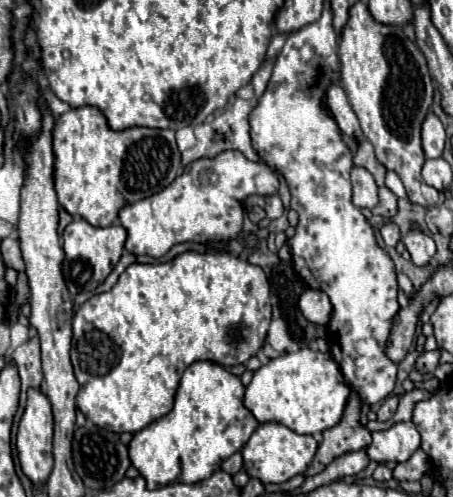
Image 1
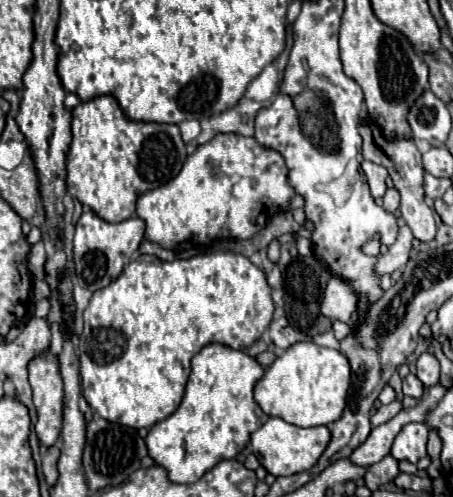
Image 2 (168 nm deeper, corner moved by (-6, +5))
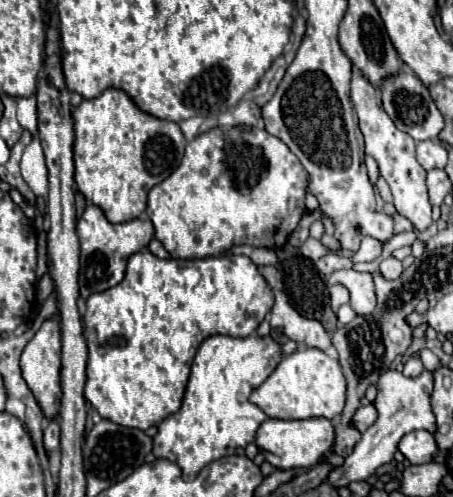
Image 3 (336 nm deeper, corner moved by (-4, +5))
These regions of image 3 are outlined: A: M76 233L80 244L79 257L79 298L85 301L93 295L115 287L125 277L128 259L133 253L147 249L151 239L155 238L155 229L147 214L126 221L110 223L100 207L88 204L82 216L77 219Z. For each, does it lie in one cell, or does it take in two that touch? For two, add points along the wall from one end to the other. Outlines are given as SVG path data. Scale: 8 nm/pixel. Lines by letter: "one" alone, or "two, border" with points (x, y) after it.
A: one

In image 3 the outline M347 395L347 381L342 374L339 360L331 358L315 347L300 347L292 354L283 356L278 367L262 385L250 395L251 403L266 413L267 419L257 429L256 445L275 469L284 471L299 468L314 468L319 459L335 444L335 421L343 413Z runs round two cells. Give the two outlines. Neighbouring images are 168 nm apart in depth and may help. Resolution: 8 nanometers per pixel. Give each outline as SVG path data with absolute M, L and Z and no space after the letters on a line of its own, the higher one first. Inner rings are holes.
M300 347L283 356L278 367L250 395L251 403L260 407L267 418L302 420L324 417L336 421L343 413L347 381L339 360L315 347Z
M324 417L302 420L267 418L257 429L256 445L275 469L284 471L299 468L314 468L319 459L335 444L335 421Z

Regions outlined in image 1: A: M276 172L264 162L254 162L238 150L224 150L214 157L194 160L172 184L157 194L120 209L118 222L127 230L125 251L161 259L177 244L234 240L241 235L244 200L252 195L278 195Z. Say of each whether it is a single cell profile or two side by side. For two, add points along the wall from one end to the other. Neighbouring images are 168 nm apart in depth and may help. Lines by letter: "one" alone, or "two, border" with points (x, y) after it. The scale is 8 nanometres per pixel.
A: one

